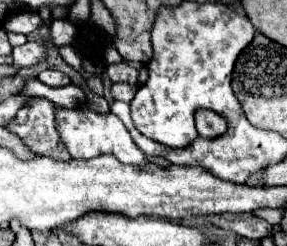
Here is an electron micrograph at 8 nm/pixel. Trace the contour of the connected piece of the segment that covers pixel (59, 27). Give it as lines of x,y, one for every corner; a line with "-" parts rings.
53,20
49,44
57,46
57,48
65,46
65,44
71,44
73,38
75,38
75,34
77,34
77,28
69,20

